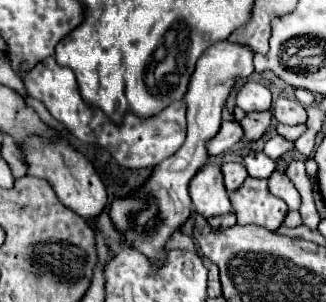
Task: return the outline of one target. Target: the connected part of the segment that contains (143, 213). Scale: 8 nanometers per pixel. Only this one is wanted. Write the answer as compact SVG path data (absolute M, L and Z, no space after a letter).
M218 41L210 49L206 49L206 53L196 63L196 69L190 77L190 85L184 97L188 105L188 135L184 145L172 157L168 157L168 161L160 163L154 169L150 181L142 189L138 189L132 197L116 199L110 205L110 217L116 229L126 237L124 245L146 253L146 257L156 267L166 257L166 251L164 251L166 241L192 213L192 199L188 195L190 179L208 161L208 151L204 145L220 129L222 107L230 91L234 89L234 85L242 75L254 73L252 57L254 53L246 49L246 45L234 45L230 41Z

